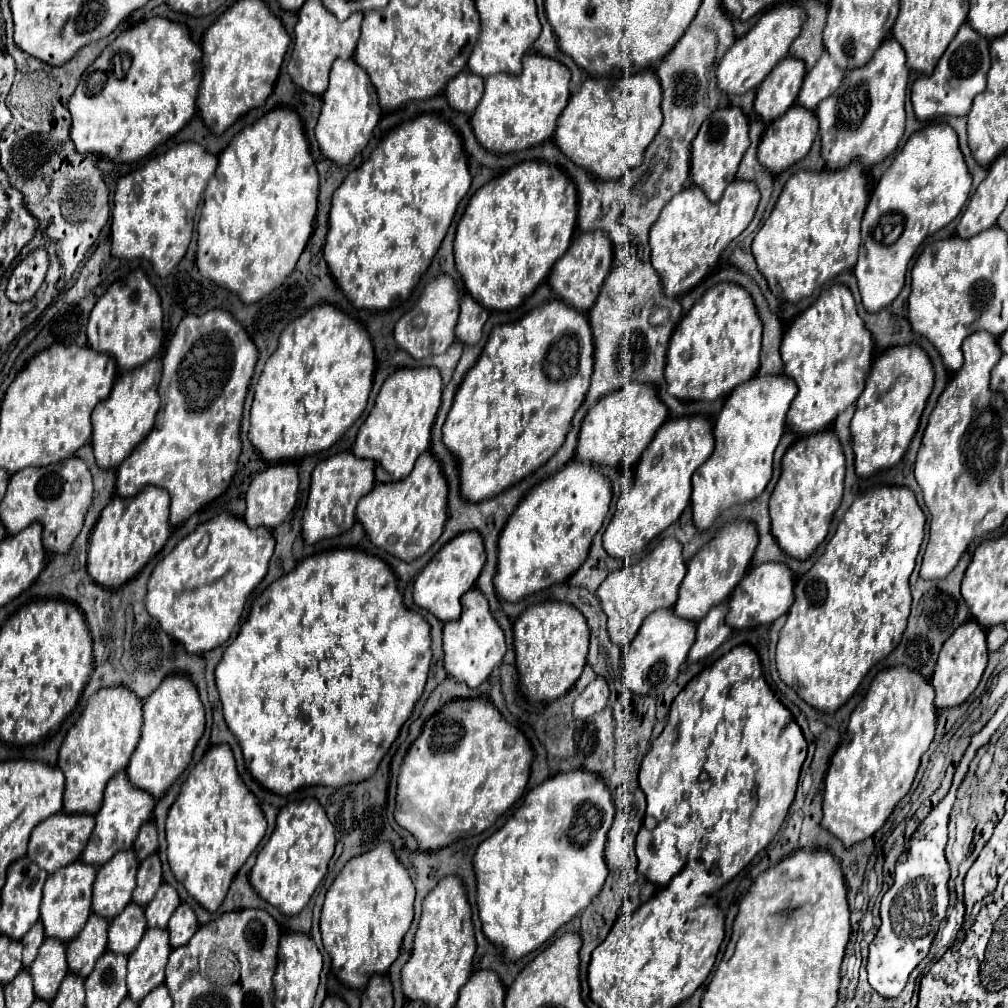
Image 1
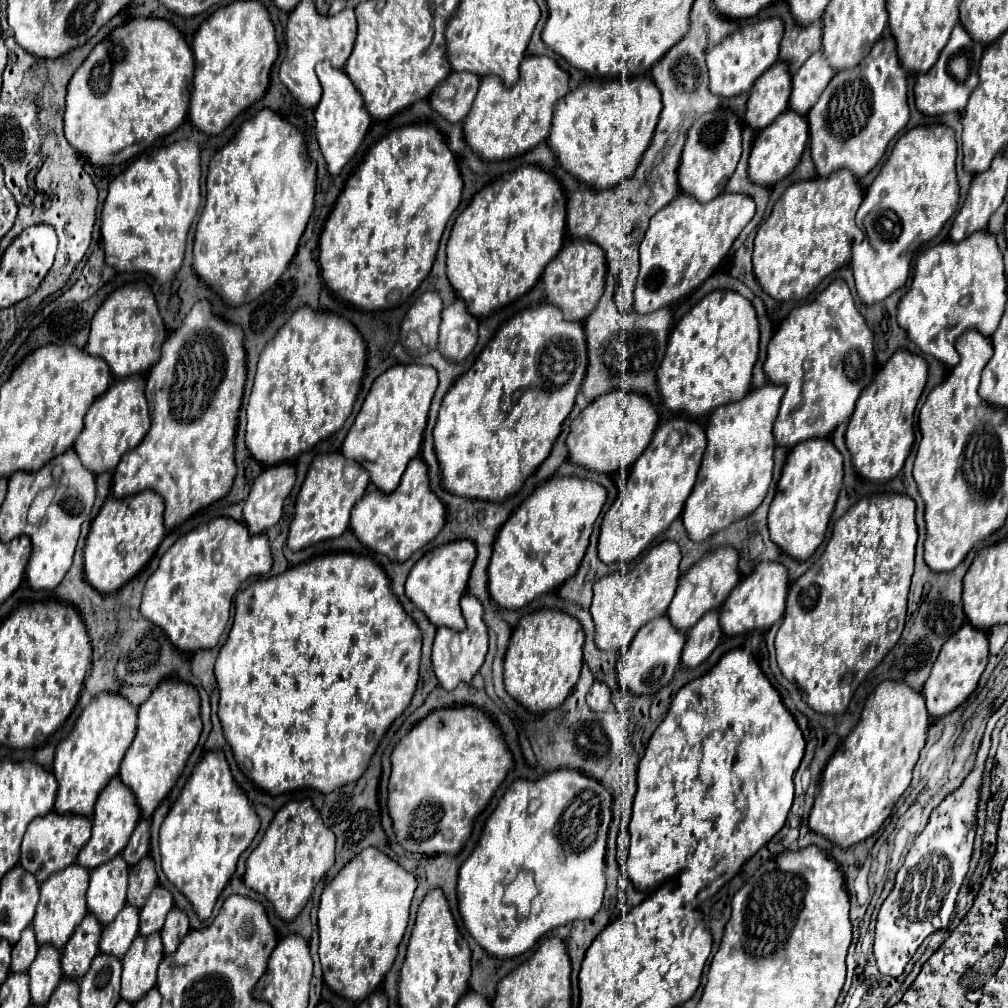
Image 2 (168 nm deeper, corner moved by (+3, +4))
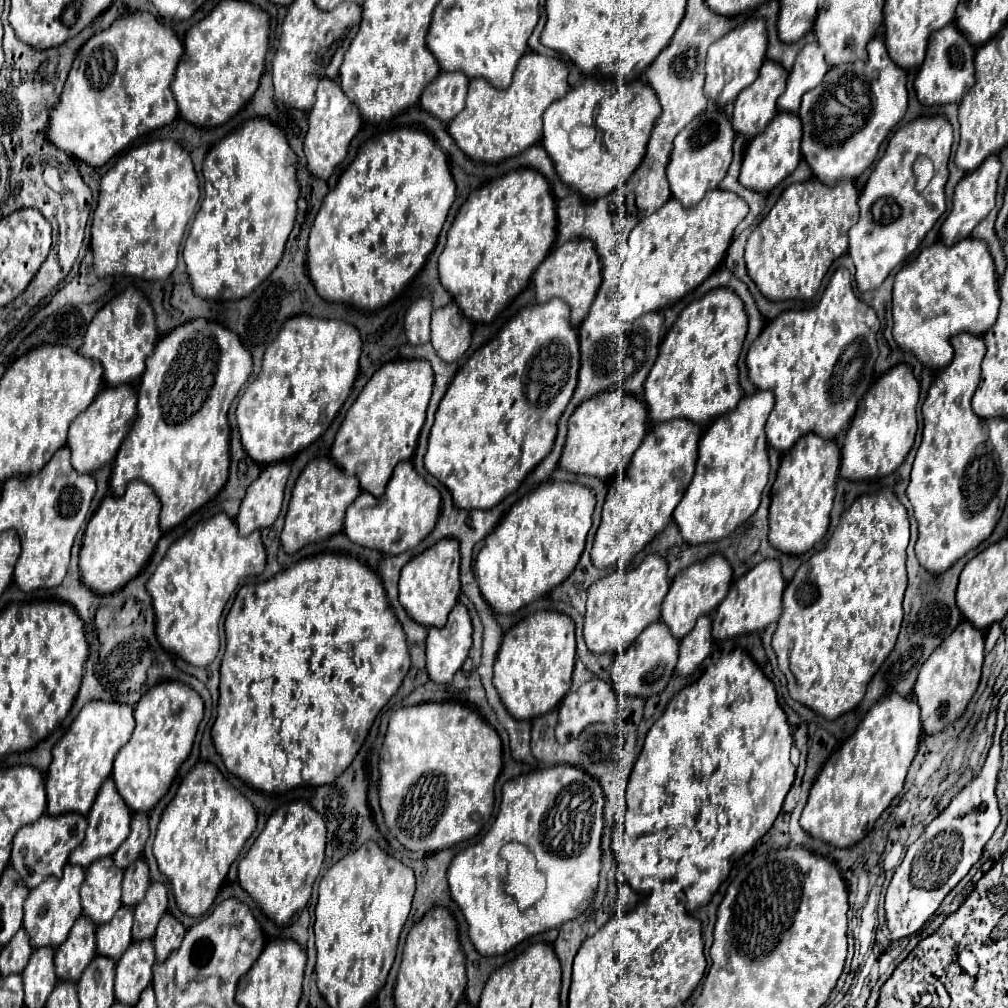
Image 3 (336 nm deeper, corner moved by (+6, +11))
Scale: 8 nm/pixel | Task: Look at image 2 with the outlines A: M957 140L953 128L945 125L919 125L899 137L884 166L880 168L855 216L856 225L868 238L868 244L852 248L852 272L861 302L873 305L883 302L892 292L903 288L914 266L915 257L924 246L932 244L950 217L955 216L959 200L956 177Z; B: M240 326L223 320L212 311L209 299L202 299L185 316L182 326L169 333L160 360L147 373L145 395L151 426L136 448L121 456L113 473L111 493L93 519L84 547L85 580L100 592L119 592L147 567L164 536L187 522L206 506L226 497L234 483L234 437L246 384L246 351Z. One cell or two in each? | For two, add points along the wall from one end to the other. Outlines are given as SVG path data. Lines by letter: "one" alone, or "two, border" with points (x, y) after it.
A: one
B: two, border (110, 494), (123, 498), (139, 490), (155, 491), (163, 501), (162, 521), (167, 531)

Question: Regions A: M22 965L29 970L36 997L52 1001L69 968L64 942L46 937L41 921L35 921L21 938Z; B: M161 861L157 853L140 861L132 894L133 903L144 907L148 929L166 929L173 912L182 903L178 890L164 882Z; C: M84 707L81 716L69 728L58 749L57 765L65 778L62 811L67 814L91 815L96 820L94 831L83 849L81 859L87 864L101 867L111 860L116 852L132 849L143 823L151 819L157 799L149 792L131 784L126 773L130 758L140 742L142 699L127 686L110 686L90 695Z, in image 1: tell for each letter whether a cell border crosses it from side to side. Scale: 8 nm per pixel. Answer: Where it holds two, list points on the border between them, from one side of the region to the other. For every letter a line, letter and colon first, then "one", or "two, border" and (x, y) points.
A: two, border (46, 937), (37, 953), (28, 968)
B: two, border (163, 881), (154, 895), (143, 906)
C: two, border (125, 771), (118, 771), (106, 782), (101, 805), (93, 816)

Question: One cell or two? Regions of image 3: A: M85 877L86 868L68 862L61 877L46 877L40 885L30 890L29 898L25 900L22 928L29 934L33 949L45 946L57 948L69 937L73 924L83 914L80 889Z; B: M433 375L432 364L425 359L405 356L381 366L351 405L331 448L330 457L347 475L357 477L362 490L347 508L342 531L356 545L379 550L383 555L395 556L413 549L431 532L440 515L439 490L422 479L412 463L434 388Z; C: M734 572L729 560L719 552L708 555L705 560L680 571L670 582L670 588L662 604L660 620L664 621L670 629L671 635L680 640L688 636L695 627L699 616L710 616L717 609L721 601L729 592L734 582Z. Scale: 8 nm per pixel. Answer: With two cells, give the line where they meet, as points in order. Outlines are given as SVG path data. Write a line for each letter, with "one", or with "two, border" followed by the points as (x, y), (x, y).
A: one
B: two, border (411, 460), (403, 460), (394, 468), (380, 496), (376, 496), (367, 490), (362, 490)
C: one

